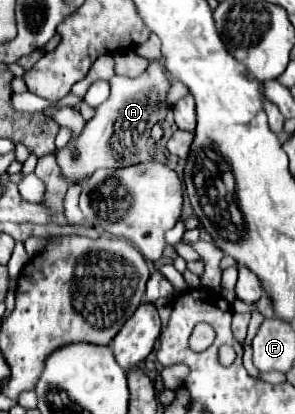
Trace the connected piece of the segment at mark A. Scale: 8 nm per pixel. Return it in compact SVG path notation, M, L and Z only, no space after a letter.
M161 60L151 62L149 68L137 78L113 76L109 84L111 96L95 110L95 116L85 124L83 132L75 140L67 142L65 148L55 152L61 176L69 184L87 182L99 168L125 168L131 164L151 160L147 142L153 124L161 120L161 112L165 112L167 108L163 100L171 86L163 62Z

